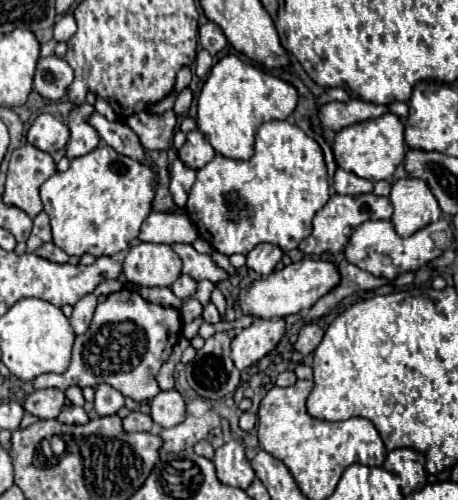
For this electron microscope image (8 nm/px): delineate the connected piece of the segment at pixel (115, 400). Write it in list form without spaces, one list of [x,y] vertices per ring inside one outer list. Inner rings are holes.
[[[97,384],[95,386],[95,412],[99,416],[111,416],[111,414],[117,414],[119,408],[123,408],[123,394],[109,384]]]

